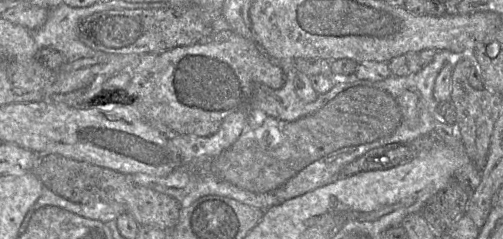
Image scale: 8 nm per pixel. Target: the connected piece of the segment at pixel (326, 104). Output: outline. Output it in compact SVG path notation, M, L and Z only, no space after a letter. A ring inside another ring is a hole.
M438 50L433 60L415 73L406 76L390 75L381 81L354 77L349 82L335 83L329 92L318 95L313 102L305 102L296 94L297 70L293 60L274 60L284 72L285 81L282 87L271 89L263 83L256 83L252 89L252 109L227 116L215 134L171 137L172 143L181 155L181 164L171 173L165 176L144 173L127 175L132 175L133 181L138 185L173 197L182 208L190 206L201 197L215 195L228 197L265 211L335 182L340 179L340 173L345 165L373 148L392 143L408 143L433 131L437 103L433 95L436 77L446 64L452 63L454 58L459 56L469 57L471 63L475 61L473 51L461 55L453 54L449 50Z

